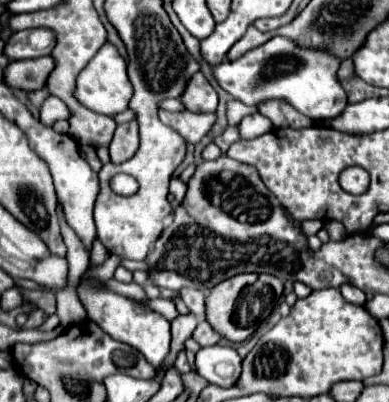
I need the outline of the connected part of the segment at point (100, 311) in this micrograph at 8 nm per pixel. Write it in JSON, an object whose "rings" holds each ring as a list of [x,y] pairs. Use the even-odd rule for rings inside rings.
{"rings":[[[83,280],[79,284],[79,298],[87,310],[87,316],[97,322],[113,340],[125,342],[129,346],[133,346],[135,350],[139,350],[147,362],[159,370],[161,364],[165,362],[165,356],[169,354],[169,344],[171,344],[171,324],[169,320],[165,320],[161,314],[147,310],[145,304],[139,304],[131,298],[119,296],[115,292],[105,292],[99,290],[97,280]]]}

